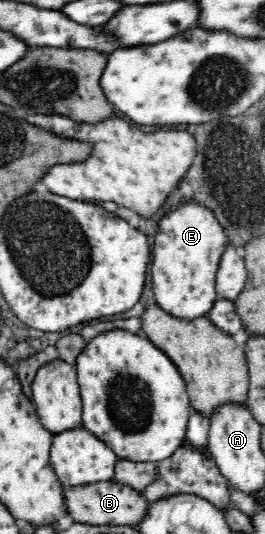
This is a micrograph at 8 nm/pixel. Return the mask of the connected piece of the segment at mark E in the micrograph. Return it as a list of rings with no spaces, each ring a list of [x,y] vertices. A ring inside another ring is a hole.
[[[185,203],[163,214],[152,247],[151,281],[155,304],[175,319],[195,321],[208,317],[218,301],[216,276],[229,240],[215,216],[198,203]]]

